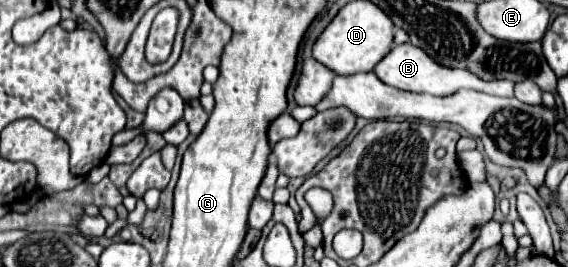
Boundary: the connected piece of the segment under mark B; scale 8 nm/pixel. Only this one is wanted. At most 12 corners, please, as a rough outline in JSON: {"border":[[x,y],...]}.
{"border":[[411,43],[395,45],[373,69],[391,87],[451,95],[475,89],[513,97],[511,81],[479,81],[443,69]]}

